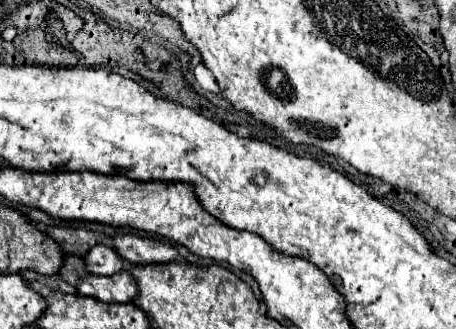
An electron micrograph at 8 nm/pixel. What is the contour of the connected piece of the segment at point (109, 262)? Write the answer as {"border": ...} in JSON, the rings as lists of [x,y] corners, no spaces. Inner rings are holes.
{"border":[[[104,244],[92,246],[82,256],[82,260],[84,260],[84,266],[88,268],[88,272],[100,274],[100,276],[112,276],[124,268],[124,260],[110,246],[104,246]]]}

